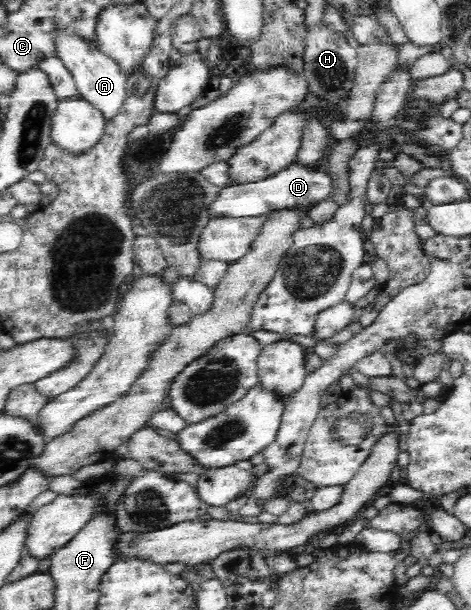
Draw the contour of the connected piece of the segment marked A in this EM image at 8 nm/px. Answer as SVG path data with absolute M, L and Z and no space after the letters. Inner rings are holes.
M60 31L57 34L57 45L60 60L65 62L74 75L81 98L94 106L106 123L120 116L129 97L127 78L120 71L120 67L98 50L97 43L84 43L78 37L72 37L68 31Z

